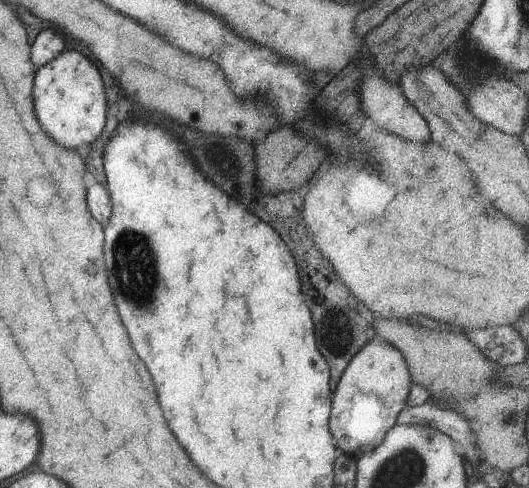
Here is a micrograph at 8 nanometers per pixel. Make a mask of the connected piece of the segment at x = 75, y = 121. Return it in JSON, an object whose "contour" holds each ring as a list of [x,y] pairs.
{"contour":[[[66,50],[44,66],[36,68],[32,96],[34,114],[40,126],[56,144],[64,148],[76,148],[80,144],[92,142],[104,126],[106,98],[100,74],[88,58],[80,56],[74,50]]]}

